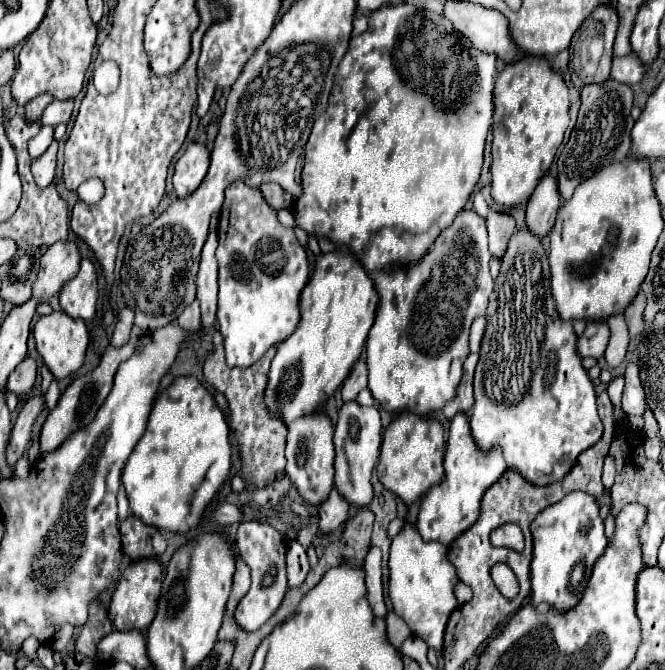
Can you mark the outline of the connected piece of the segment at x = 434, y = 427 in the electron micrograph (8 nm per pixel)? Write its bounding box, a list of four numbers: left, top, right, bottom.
[376,412,444,504]

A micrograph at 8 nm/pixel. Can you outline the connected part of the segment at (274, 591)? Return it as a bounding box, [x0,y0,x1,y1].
[234,520,288,632]

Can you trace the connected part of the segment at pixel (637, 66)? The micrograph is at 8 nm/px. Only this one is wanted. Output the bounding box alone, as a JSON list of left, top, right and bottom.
[612,54,646,86]

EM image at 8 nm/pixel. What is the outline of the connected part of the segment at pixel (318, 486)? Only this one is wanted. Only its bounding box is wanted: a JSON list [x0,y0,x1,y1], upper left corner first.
[286,414,334,506]

